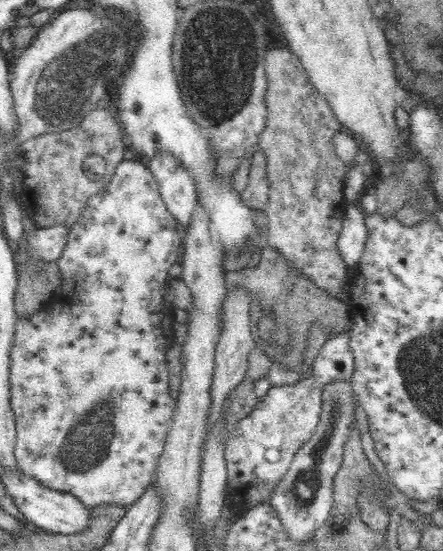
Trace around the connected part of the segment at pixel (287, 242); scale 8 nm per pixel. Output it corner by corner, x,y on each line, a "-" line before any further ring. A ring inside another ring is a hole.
270,43
265,53
265,73
268,80
267,116
265,128
259,135
259,152
266,156
266,173
270,184
266,208
263,210
268,222
268,244
283,255
283,259
297,271
297,275
303,275
329,296
336,298
341,284
349,274
349,268
337,249
348,205
343,194
346,168
343,161
337,158
333,142
336,132
345,128
339,124
326,97
311,84
302,62
288,46
275,48
274,43

